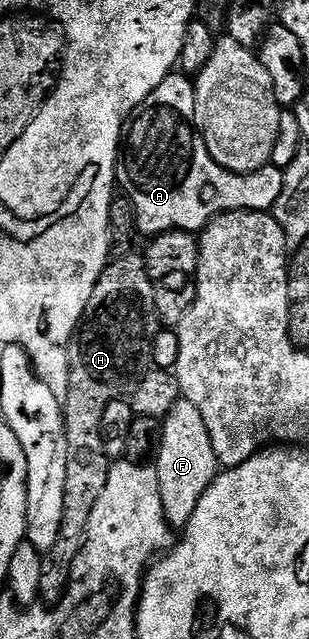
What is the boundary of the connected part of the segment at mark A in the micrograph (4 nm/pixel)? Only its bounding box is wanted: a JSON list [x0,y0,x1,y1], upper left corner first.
[119,72,285,236]

